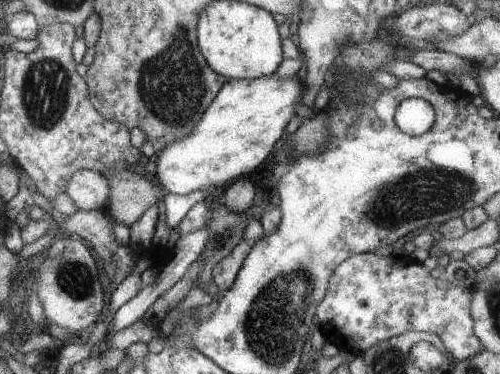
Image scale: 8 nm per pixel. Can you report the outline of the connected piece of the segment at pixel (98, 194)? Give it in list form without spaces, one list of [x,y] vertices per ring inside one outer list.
[[[79,169],[71,174],[64,193],[77,211],[104,210],[103,204],[110,198],[107,177],[91,169]]]

